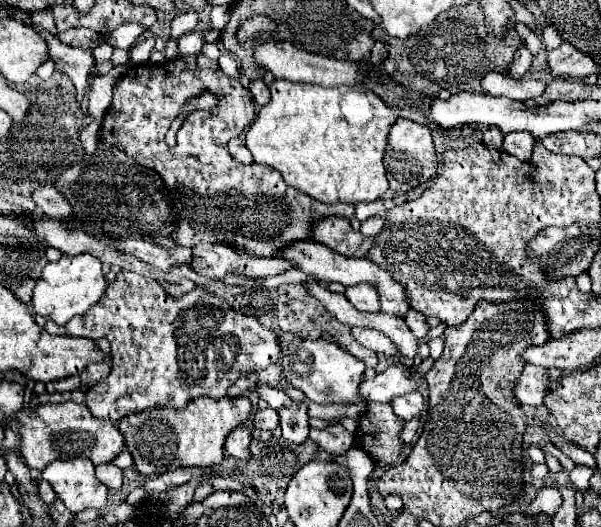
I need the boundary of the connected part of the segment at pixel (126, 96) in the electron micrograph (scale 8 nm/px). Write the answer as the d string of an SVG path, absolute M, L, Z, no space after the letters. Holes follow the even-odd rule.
M194 54L188 58L178 56L178 58L162 62L162 64L130 66L122 74L122 78L114 84L114 98L112 98L110 110L104 116L102 128L100 128L98 148L100 150L118 148L118 150L126 152L126 156L134 158L140 166L152 168L154 172L160 174L160 178L164 180L164 186L168 190L166 192L168 204L174 208L175 219L178 223L170 238L178 246L192 248L200 240L204 240L204 242L230 244L230 246L240 248L254 256L276 256L282 248L286 248L292 242L310 240L312 226L318 220L328 218L328 216L352 218L354 210L356 210L354 204L316 202L310 196L290 188L282 180L280 172L276 172L274 168L262 166L262 164L244 166L228 154L228 140L232 136L240 136L254 122L254 118L256 118L256 104L254 104L250 92L240 84L238 78L228 78L226 74L222 74L218 64L214 60L208 60L204 54ZM206 90L216 96L218 104L210 110L192 112L184 120L182 128L178 130L178 144L174 148L170 148L164 142L164 134L168 132L170 122L178 116L178 112L186 100L196 98Z

